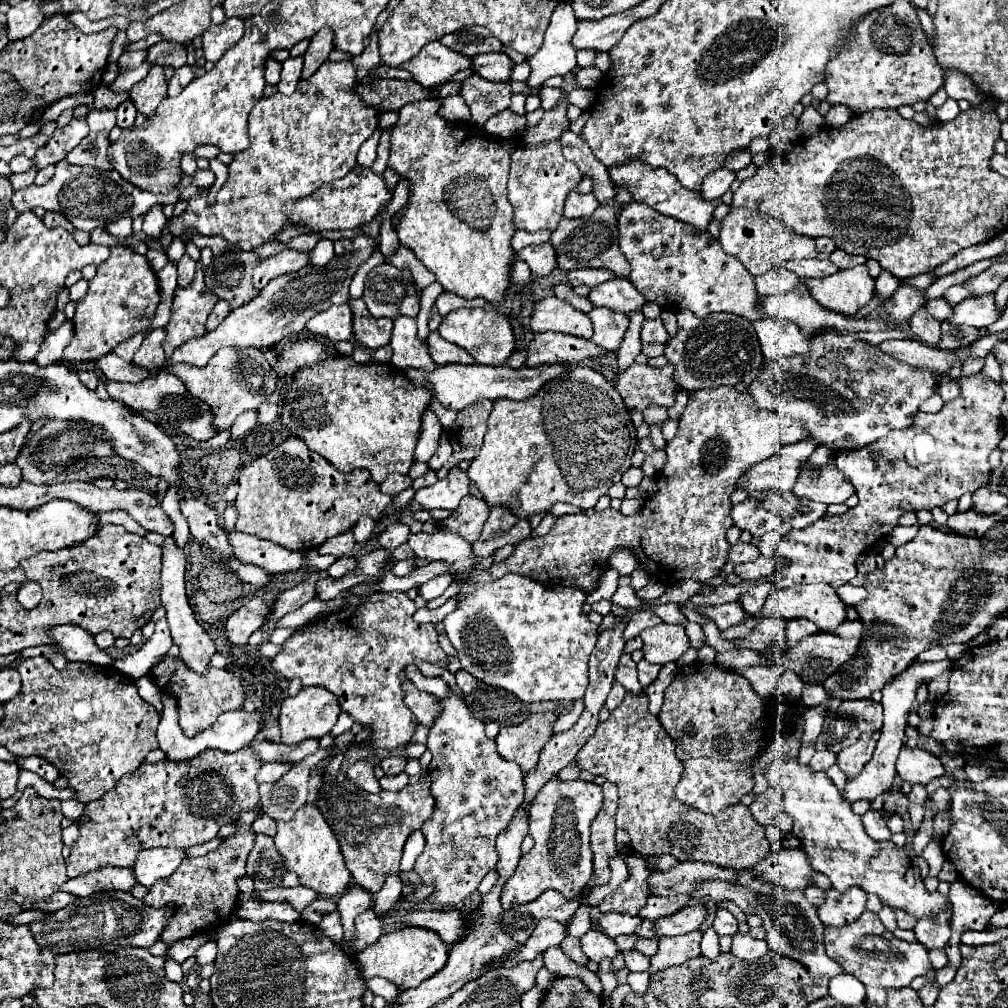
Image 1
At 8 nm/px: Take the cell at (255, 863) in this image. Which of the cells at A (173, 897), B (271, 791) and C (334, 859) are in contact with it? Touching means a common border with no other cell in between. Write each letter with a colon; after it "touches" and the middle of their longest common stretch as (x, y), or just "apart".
A: touches (248, 854)
B: apart
C: touches (280, 853)

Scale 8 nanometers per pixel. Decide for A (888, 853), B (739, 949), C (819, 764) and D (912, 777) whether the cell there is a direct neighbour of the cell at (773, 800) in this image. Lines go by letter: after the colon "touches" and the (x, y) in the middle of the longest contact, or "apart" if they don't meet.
A: touches (781, 794)
B: apart
C: apart
D: apart

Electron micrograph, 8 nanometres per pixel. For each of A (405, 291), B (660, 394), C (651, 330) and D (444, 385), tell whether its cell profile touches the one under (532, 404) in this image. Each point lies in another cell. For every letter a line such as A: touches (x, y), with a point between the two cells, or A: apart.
A: apart
B: touches (619, 395)
C: apart
D: touches (537, 391)

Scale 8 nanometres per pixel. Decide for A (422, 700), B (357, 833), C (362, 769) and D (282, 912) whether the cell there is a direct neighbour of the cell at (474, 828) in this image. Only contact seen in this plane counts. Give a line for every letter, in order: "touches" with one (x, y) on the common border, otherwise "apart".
A: touches (437, 713)
B: touches (434, 799)
C: apart
D: apart

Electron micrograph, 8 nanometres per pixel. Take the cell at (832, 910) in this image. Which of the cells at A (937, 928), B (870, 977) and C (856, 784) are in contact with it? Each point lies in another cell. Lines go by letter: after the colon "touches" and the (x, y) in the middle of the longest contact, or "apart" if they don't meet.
A: apart
B: touches (846, 924)
C: apart

